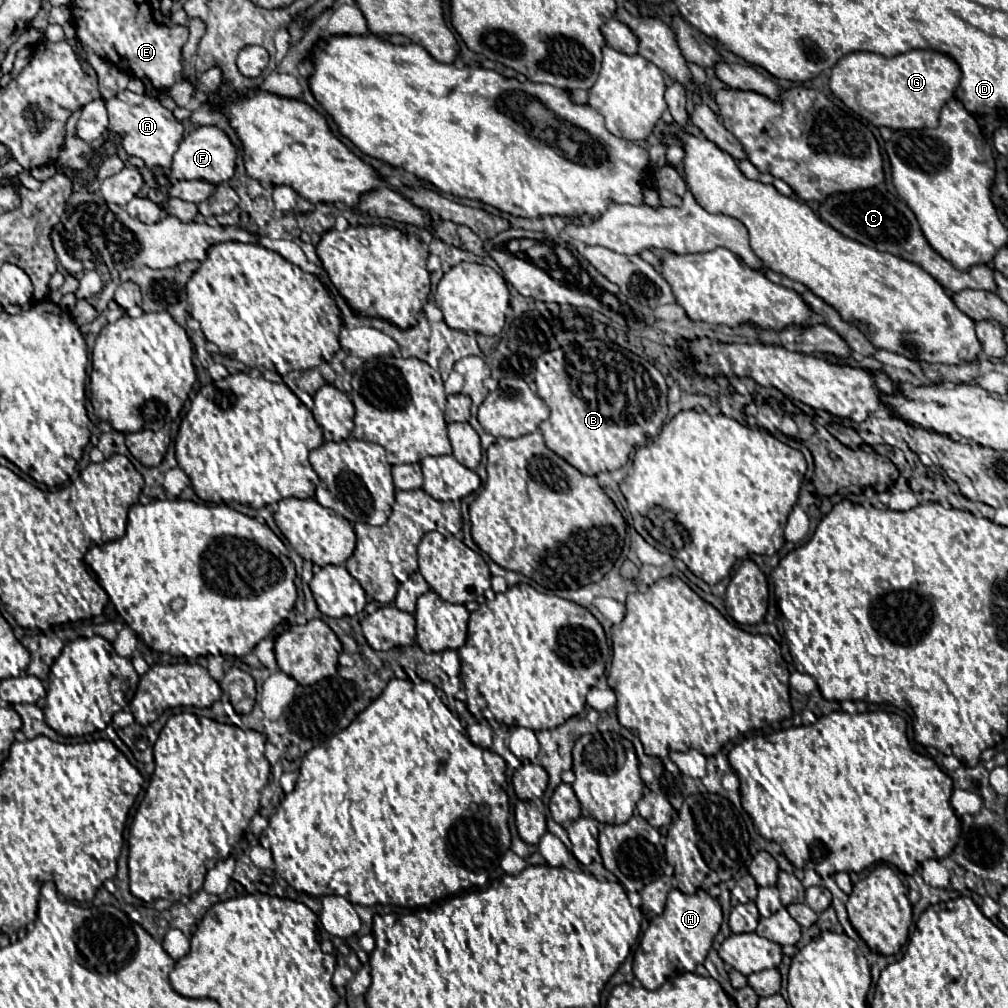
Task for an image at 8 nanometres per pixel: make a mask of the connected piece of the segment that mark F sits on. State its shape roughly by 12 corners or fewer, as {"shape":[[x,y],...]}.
{"shape":[[196,127],[170,175],[228,183],[236,149],[218,127]]}

